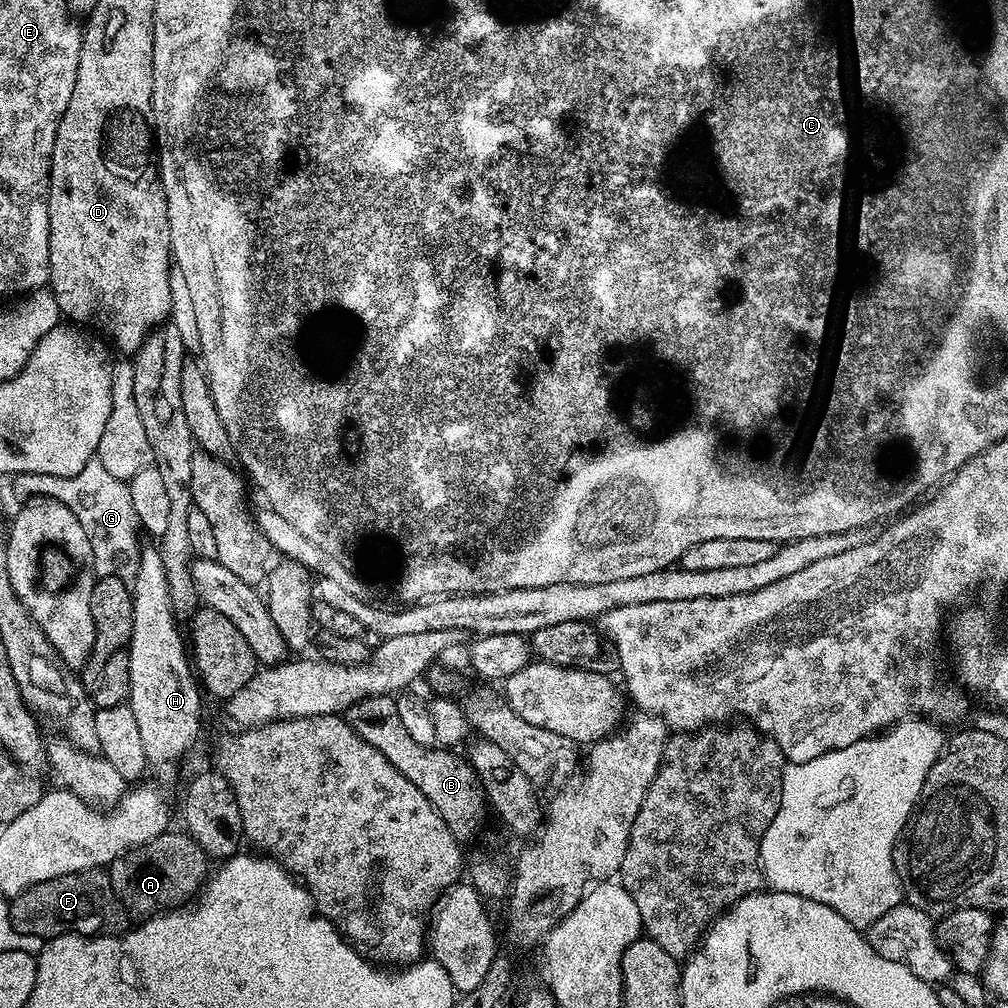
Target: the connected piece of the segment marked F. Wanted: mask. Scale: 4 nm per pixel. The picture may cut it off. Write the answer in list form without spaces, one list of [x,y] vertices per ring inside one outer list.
[[[98,868],[66,874],[30,886],[11,897],[9,916],[18,931],[38,935],[45,942],[53,936],[63,936],[65,932],[79,932],[82,936],[119,934],[130,924],[130,913],[124,909],[118,894],[114,894],[107,871]]]

